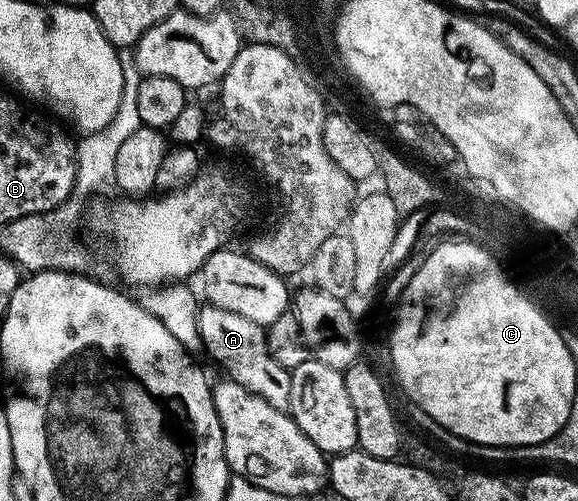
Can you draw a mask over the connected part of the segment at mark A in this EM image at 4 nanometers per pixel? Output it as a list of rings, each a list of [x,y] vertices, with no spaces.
[[[204,303],[197,312],[197,326],[205,352],[227,371],[224,373],[230,379],[245,386],[245,390],[265,398],[269,406],[290,409],[291,373],[285,366],[281,366],[281,362],[277,362],[277,358],[269,355],[264,325],[249,322],[249,318],[241,318],[241,314],[233,314],[229,310]]]

